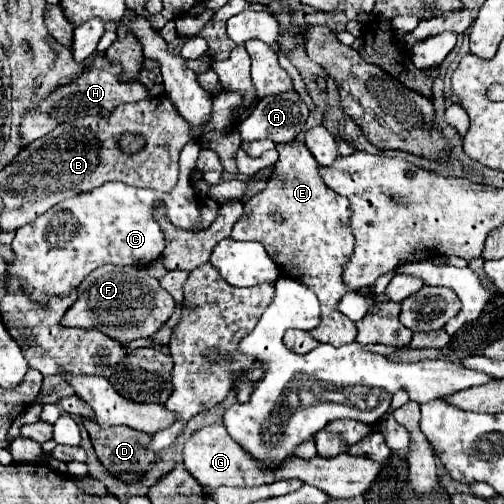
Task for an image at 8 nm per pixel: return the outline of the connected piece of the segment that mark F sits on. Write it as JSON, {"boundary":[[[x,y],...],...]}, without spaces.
{"boundary":[[[100,266],[78,286],[78,300],[62,318],[66,328],[96,328],[102,334],[126,344],[136,338],[150,338],[174,312],[176,302],[160,282],[140,266]]]}

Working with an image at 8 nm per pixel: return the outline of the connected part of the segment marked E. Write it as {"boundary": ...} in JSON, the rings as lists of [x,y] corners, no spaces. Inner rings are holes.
{"boundary":[[[298,140],[288,144],[276,144],[280,160],[276,162],[276,170],[280,176],[270,180],[262,192],[244,204],[242,218],[234,224],[230,238],[238,240],[256,240],[264,244],[266,252],[278,264],[280,272],[286,276],[300,280],[310,290],[316,292],[322,308],[320,326],[310,334],[322,342],[332,344],[336,348],[354,342],[356,326],[344,314],[338,312],[338,302],[346,294],[346,286],[342,282],[342,266],[352,256],[354,240],[352,232],[348,232],[348,216],[350,204],[342,196],[336,196],[318,174],[318,162],[312,152]],[[272,212],[280,212],[284,222],[274,222]]]}

